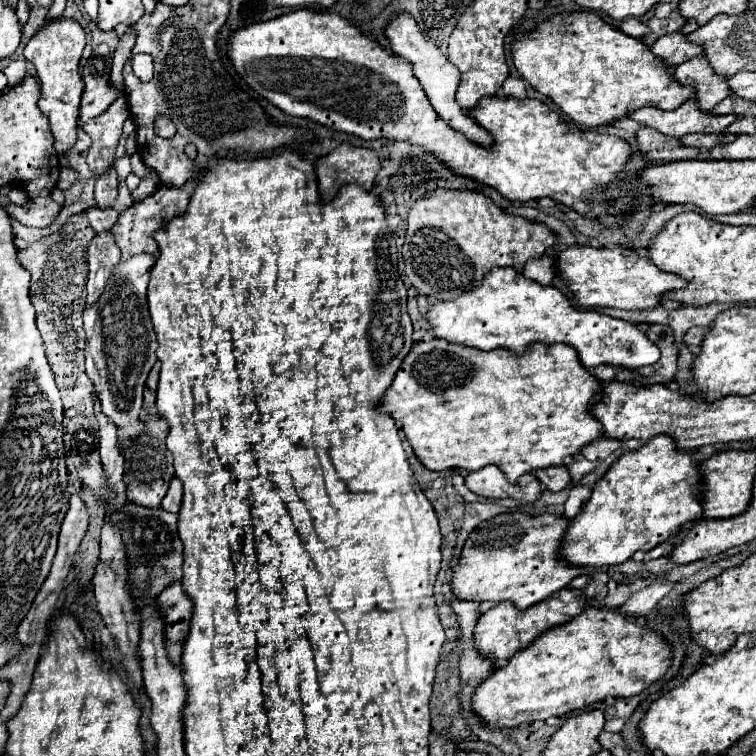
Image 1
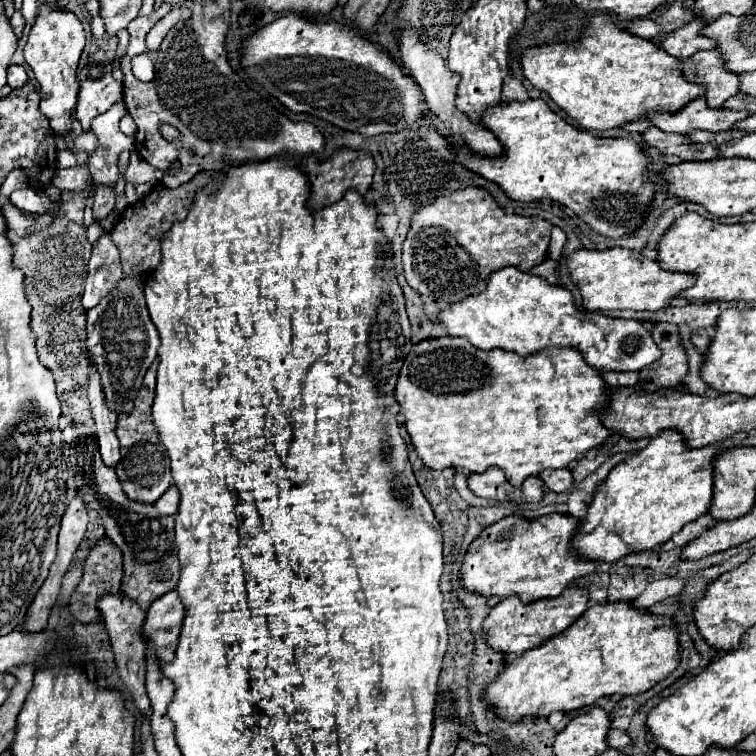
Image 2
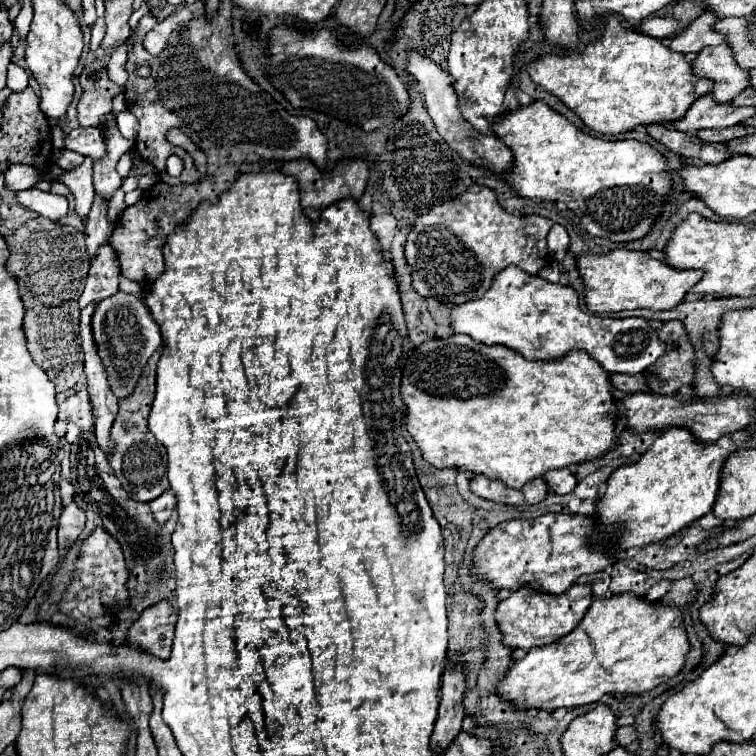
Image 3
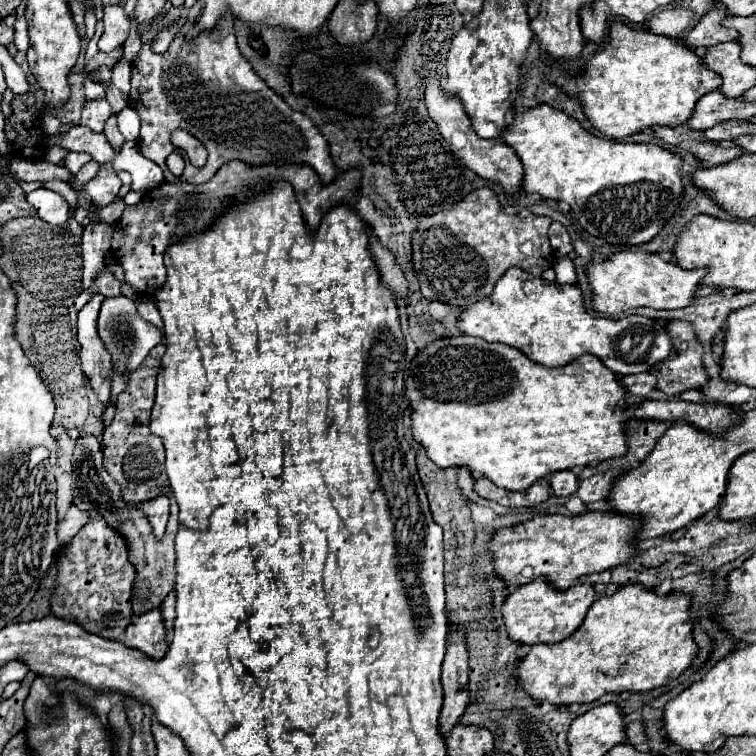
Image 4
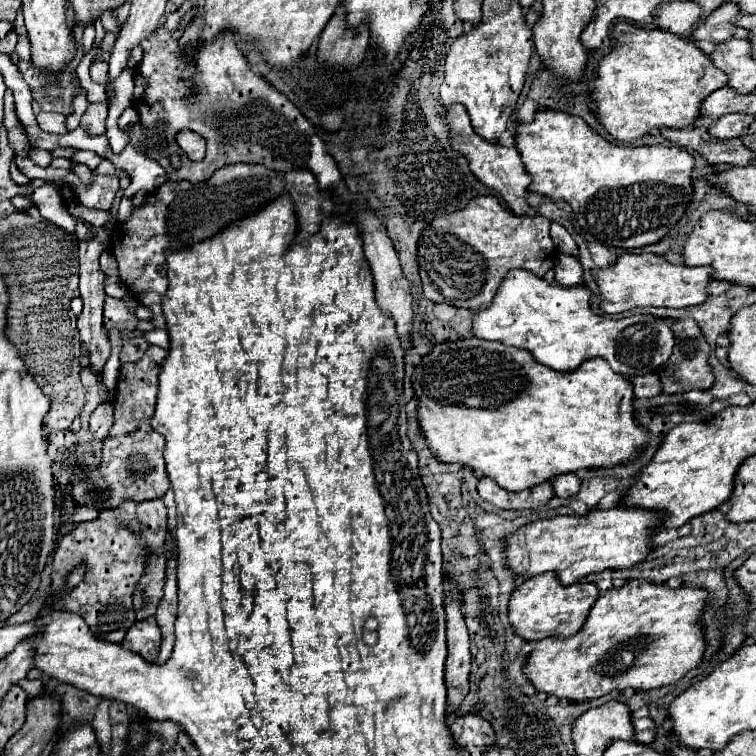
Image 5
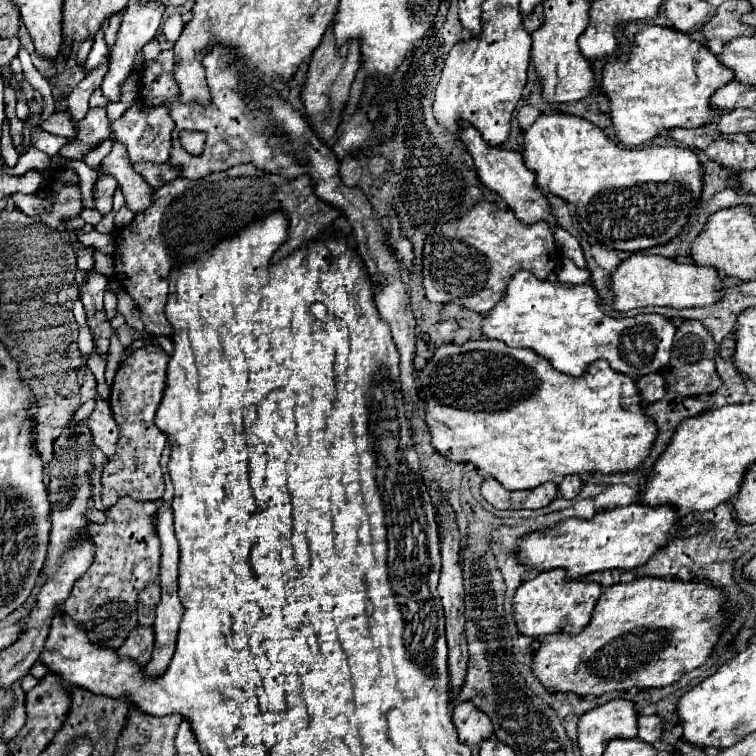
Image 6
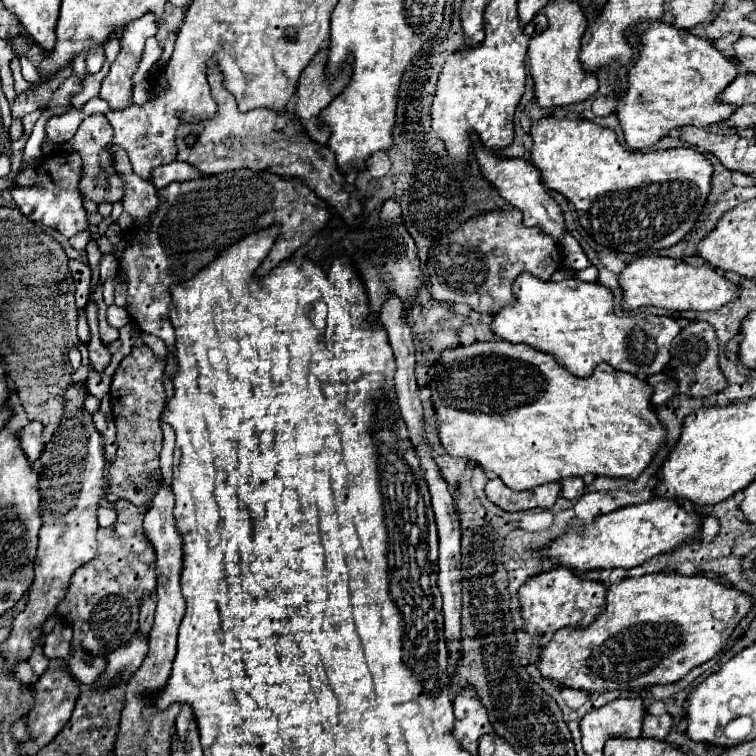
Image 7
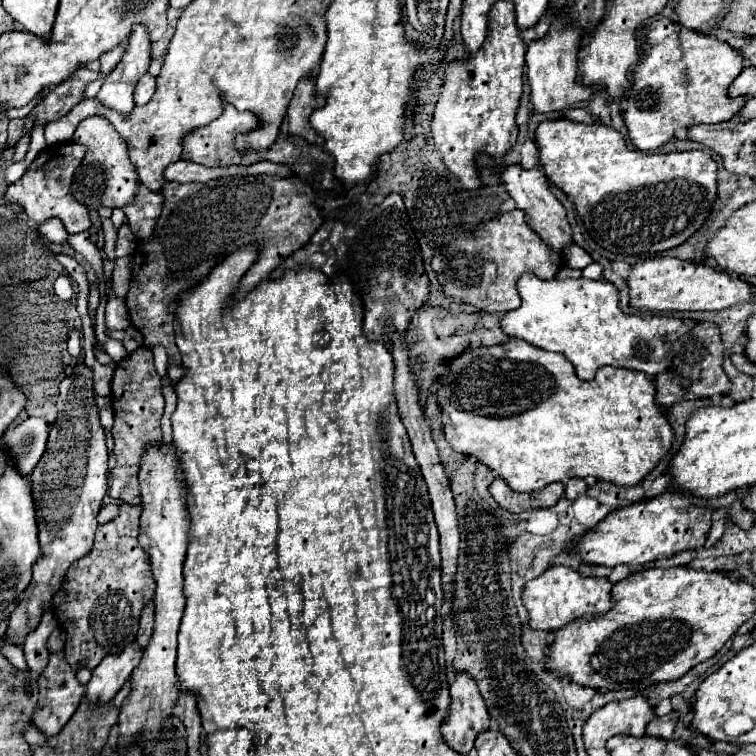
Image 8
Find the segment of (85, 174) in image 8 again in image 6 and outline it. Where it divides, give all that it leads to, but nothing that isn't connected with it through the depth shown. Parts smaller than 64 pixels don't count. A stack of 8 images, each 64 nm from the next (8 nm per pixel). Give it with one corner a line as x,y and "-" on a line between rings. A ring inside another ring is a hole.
90,108
84,120
78,122
76,132
78,132
78,140
62,146
58,152
60,156
82,160
84,152
88,152
98,142
110,136
110,122
106,118
106,108

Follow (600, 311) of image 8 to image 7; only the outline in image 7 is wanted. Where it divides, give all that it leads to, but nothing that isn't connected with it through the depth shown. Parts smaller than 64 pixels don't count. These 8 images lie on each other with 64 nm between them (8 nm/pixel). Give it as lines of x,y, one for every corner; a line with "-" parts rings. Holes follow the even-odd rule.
522,272
512,284
512,292
516,302
500,308
492,316
492,332
510,344
528,344
534,350
550,354
556,362
566,368
570,374
586,378
592,374
596,364
608,362
612,368
630,372
636,378
648,378
650,374
660,372
668,362
670,344
680,332
680,326
674,318
658,316
658,314
642,314
642,316
616,316
612,312
612,294
602,284
590,284
580,280
562,280
562,282
542,282
536,280
530,272

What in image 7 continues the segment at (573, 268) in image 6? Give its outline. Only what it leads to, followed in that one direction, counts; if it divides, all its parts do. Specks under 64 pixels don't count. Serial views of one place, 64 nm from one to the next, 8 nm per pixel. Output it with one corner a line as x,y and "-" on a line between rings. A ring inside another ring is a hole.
588,266
586,270
572,270
572,274
576,280
582,280
582,282
596,282
598,280
598,270
594,266

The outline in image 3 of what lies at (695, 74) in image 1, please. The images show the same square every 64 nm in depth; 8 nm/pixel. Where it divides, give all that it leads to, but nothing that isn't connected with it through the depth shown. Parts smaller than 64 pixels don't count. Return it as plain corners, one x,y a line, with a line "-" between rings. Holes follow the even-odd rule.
726,44
704,48
692,60
692,74
710,78
714,82
714,102
730,102
744,88
748,88
748,72
742,70
734,60

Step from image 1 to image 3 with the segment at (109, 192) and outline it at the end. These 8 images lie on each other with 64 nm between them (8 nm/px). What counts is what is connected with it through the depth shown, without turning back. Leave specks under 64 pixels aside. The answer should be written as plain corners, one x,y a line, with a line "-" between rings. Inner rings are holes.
96,196
94,202
92,202
92,208
90,208
90,214
88,214
86,230
84,230
90,258
94,258
96,248
98,248
100,244
108,242
108,238
110,238
110,234
112,234
112,228
114,228
114,226
112,226
112,222
106,218
106,212
108,212
108,200
104,200
102,196

